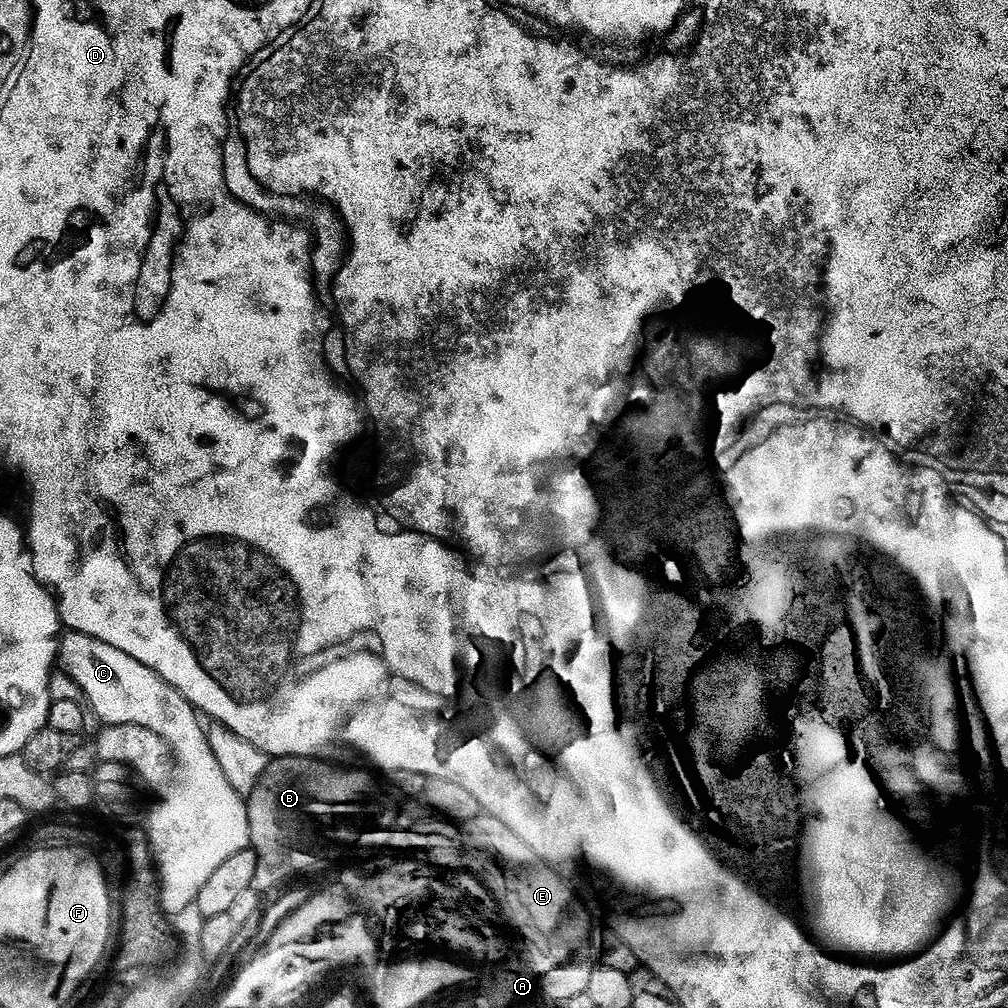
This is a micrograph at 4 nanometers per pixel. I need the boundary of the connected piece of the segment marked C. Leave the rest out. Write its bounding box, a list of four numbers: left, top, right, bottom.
[60,632,249,914]

